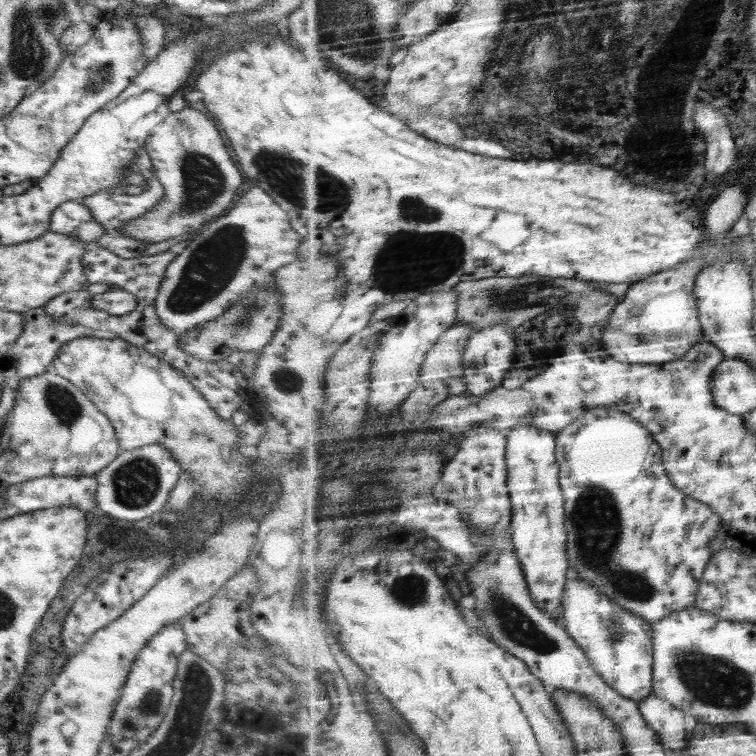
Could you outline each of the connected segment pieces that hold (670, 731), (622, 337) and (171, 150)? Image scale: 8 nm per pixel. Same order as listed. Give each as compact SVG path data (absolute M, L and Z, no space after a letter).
M656 694L640 701L639 704L644 719L656 730L659 740L668 752L684 753L688 745L687 713Z
M690 260L676 270L668 270L648 282L633 284L618 308L614 310L609 330L604 330L604 350L620 362L632 365L666 365L684 358L703 342L705 332L696 297L696 278L702 272L702 262Z
M194 108L171 112L152 130L144 147L156 178L164 187L168 208L166 212L154 208L152 214L156 220L148 220L148 214L144 214L126 222L123 234L131 238L154 244L200 230L213 216L226 212L242 186L239 167L232 161L233 155L222 141L220 127L209 113Z

